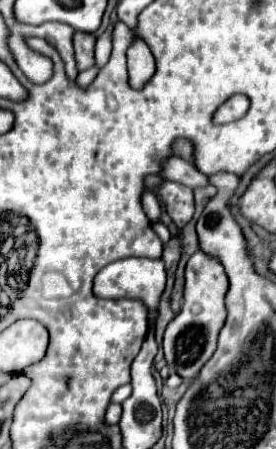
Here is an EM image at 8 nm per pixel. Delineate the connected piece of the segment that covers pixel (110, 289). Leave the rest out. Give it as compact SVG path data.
M121 259L111 265L107 265L97 277L95 277L95 295L97 297L127 297L127 299L137 299L147 307L147 317L149 321L159 315L159 303L161 295L165 291L165 263L163 259L141 259L141 261L131 261L131 259Z

